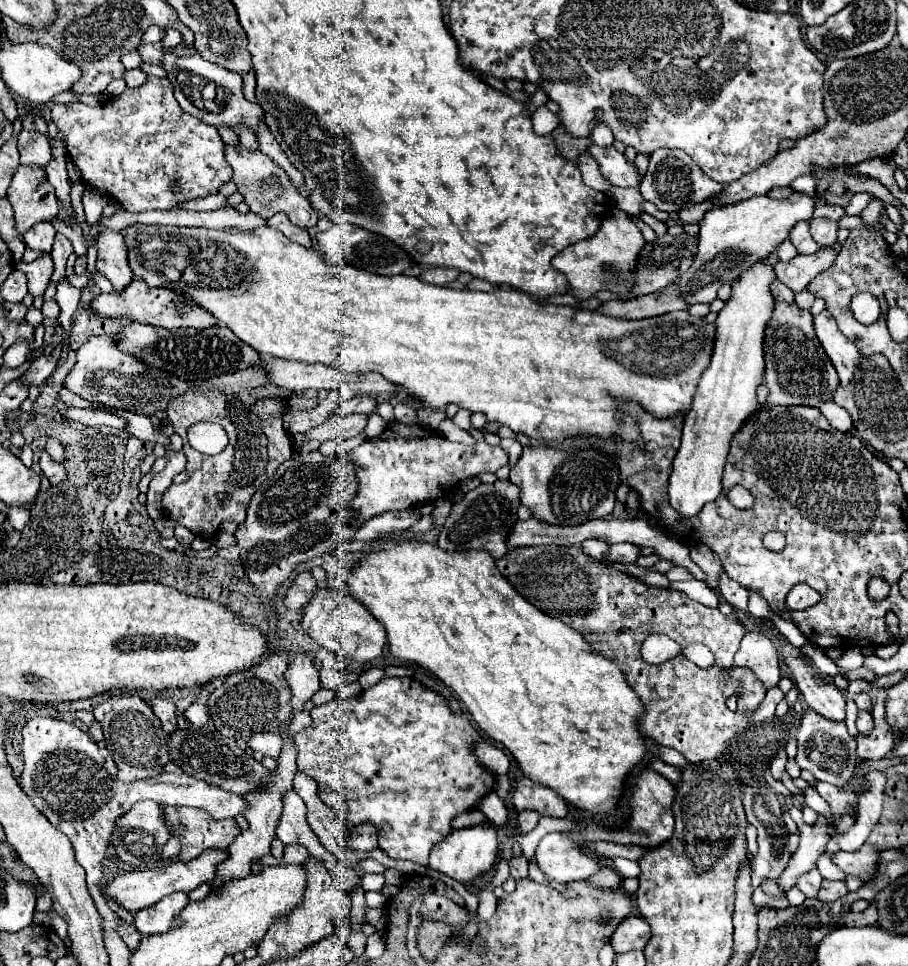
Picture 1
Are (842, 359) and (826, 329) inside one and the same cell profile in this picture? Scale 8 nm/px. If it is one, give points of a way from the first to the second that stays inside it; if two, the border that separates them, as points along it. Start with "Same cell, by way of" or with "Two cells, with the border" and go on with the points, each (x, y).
Same cell, by way of (836, 344)

